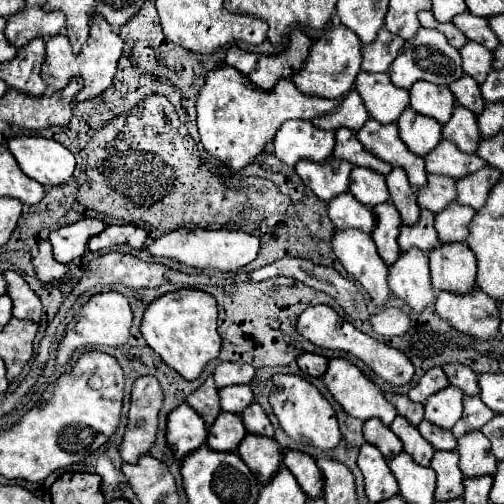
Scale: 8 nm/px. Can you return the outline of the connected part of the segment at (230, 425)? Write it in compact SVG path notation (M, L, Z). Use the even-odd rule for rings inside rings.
M221 411L215 419L215 423L209 427L207 445L215 451L235 451L241 439L247 435L243 421L235 413Z

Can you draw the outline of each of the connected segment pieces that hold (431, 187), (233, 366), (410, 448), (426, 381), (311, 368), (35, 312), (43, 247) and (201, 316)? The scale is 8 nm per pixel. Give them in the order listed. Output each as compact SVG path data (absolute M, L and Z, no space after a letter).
M427 175L427 185L417 189L417 203L433 213L443 211L445 203L455 201L455 181L447 175Z
M223 361L215 369L215 385L217 389L227 387L227 385L237 385L237 383L249 383L255 375L255 369L247 363L231 363Z
M401 415L395 417L393 425L391 425L393 433L403 441L403 449L417 461L423 463L425 467L431 463L431 457L435 453L435 449L425 443L425 439L421 439L421 433L417 431L417 427L413 427L411 423L407 423Z
M433 367L433 369L429 369L429 371L421 377L421 381L409 391L409 399L411 399L411 401L417 401L417 403L425 403L429 395L437 393L441 387L447 387L447 385L449 385L449 381L447 381L447 375L443 373L443 369L441 369L441 367Z
M303 353L299 359L299 369L311 377L321 377L327 371L327 363L329 359L323 355L315 355L315 353Z
M15 271L3 273L7 283L7 295L13 301L13 317L17 319L33 319L41 321L41 299L31 291L31 287L23 281L23 277Z
M43 239L39 243L39 253L37 257L33 259L33 267L35 267L35 273L37 277L43 281L43 283L51 283L51 281L57 281L65 275L67 267L59 261L53 259L53 253L51 253L51 243L47 239Z
M179 289L173 293L165 293L147 305L141 323L141 335L169 367L173 367L185 379L193 381L199 377L203 367L221 351L215 299L209 293L197 289Z

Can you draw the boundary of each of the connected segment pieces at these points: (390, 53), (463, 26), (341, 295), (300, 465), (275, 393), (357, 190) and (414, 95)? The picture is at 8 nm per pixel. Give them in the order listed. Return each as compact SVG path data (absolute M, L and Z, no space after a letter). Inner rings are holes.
M381 27L375 41L369 43L369 45L363 45L361 69L369 71L369 73L387 71L389 65L393 63L393 59L399 55L403 43L405 41L401 37L389 33L385 27Z
M465 11L465 13L457 15L453 19L453 23L465 33L467 39L485 45L489 51L493 51L499 45L499 39L491 31L491 27L489 27L489 23L487 23L485 17L477 17L477 15L471 15L469 11Z
M283 257L283 259L279 259L279 261L271 263L271 265L265 265L265 267L261 267L261 269L255 269L255 271L251 271L251 273L245 273L241 279L251 279L251 281L265 281L265 279L269 279L269 277L277 277L277 275L285 275L285 277L297 279L297 281L301 281L301 283L305 283L305 285L309 285L309 287L317 289L317 291L323 291L323 293L331 295L331 297L333 297L333 299L335 299L335 301L337 301L337 303L339 303L339 305L345 309L345 313L347 313L347 315L351 315L353 319L361 319L361 321L369 319L367 305L363 303L365 299L363 299L361 291L355 287L355 283L353 283L353 281L345 279L343 275L339 275L339 271L335 271L333 267L315 265L315 263L307 261L307 259L293 259L293 257Z
M285 449L283 451L283 463L295 475L297 483L307 493L307 497L315 499L315 497L321 495L321 491L323 491L323 475L321 475L321 471L319 471L313 457L309 457L307 453L301 453L301 451Z
M283 373L273 375L271 381L273 381L273 389L269 393L269 403L289 437L293 437L299 443L309 443L323 451L333 449L341 441L335 411L313 383L309 383L299 375L283 375Z
M353 167L349 177L349 191L365 205L375 207L379 203L389 201L389 191L385 185L385 177L377 171L365 167Z
M417 81L413 83L409 93L411 93L411 107L417 113L433 117L441 125L445 125L451 119L451 113L455 107L455 95L447 85L441 87L435 83Z

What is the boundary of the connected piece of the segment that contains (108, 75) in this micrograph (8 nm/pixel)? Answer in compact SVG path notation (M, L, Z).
M99 13L93 15L89 27L91 27L91 35L89 35L89 39L83 45L79 55L75 55L71 51L71 43L65 35L61 35L61 33L53 35L45 45L45 61L43 61L43 69L41 69L41 77L45 79L45 83L51 89L63 89L69 83L69 79L83 77L85 87L77 95L79 101L87 101L87 99L97 97L99 93L103 93L113 83L117 61L119 61L121 49L123 49L123 39L119 37L119 33L113 31L113 27L109 27L109 23Z

